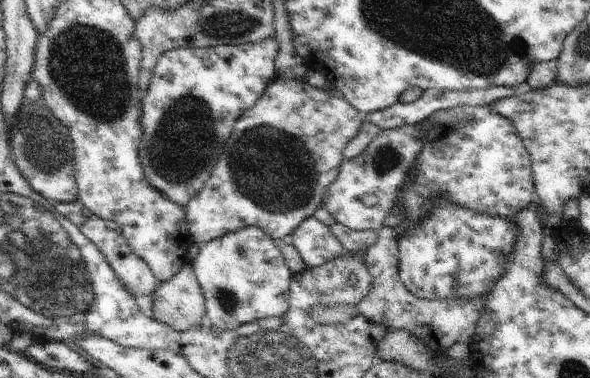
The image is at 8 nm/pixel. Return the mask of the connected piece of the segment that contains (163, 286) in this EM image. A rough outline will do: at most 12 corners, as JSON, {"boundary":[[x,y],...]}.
{"boundary":[[190,263],[151,295],[154,320],[177,332],[205,324]]}

